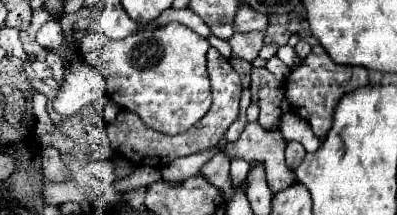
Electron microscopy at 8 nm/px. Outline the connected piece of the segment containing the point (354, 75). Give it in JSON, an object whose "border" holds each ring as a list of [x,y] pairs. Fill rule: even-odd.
{"border":[[[314,45],[310,55],[290,71],[290,75],[284,81],[284,95],[290,103],[290,111],[306,119],[314,131],[316,137],[326,137],[330,123],[332,123],[332,113],[334,107],[340,99],[340,95],[368,85],[368,71],[364,67],[356,65],[340,65],[330,59],[326,49],[322,45]]]}

